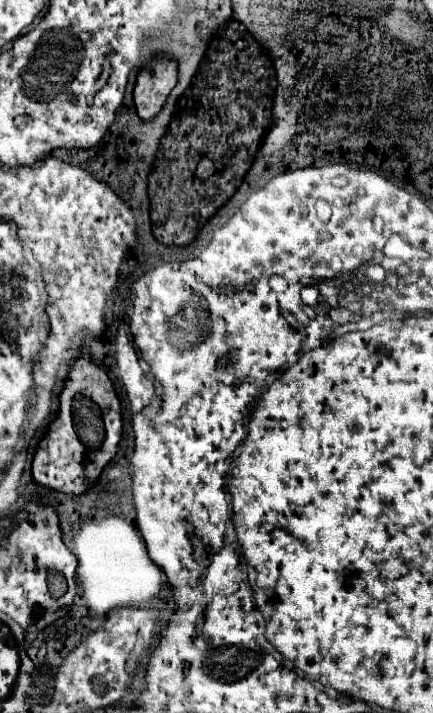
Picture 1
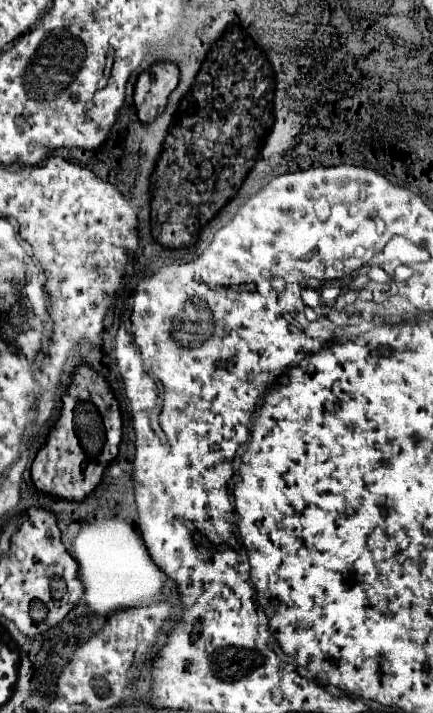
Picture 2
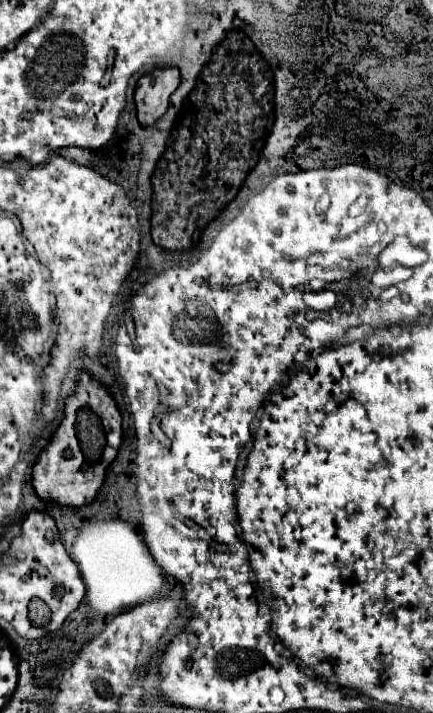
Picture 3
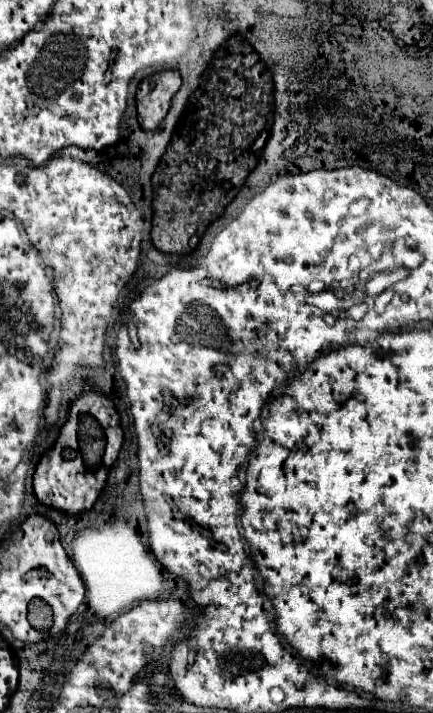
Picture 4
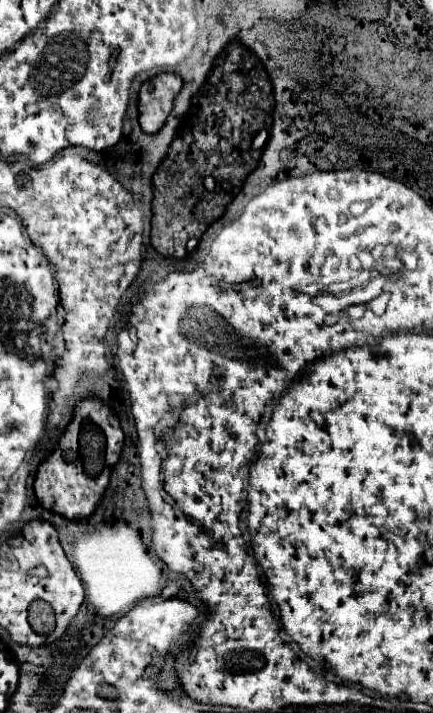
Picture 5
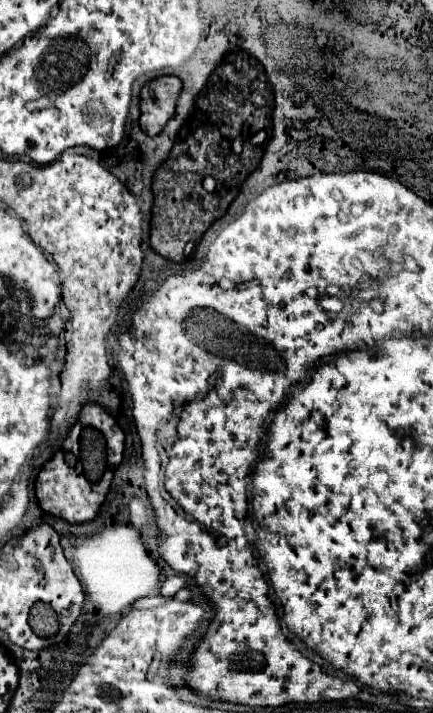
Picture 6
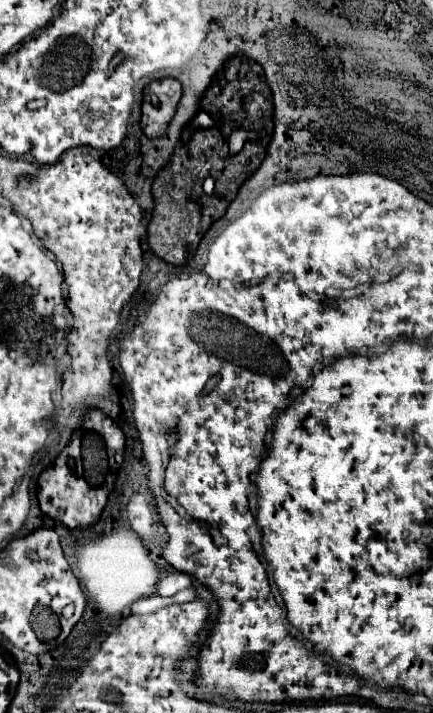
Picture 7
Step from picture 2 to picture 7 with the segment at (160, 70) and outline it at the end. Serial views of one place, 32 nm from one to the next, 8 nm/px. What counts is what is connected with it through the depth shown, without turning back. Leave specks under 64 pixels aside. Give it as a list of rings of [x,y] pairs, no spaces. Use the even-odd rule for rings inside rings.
[[[174,78],[154,80],[144,88],[142,130],[148,138],[160,138],[166,134],[168,124],[176,114],[180,98],[182,86]]]

